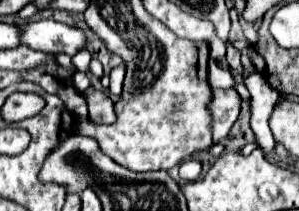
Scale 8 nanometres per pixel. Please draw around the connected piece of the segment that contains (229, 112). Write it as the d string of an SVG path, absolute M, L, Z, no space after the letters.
M213 88L209 104L211 104L209 112L211 112L211 118L213 118L213 124L211 124L213 142L217 144L219 140L223 140L229 134L231 126L235 124L235 120L239 116L241 98L239 98L235 88L229 88L229 90Z

